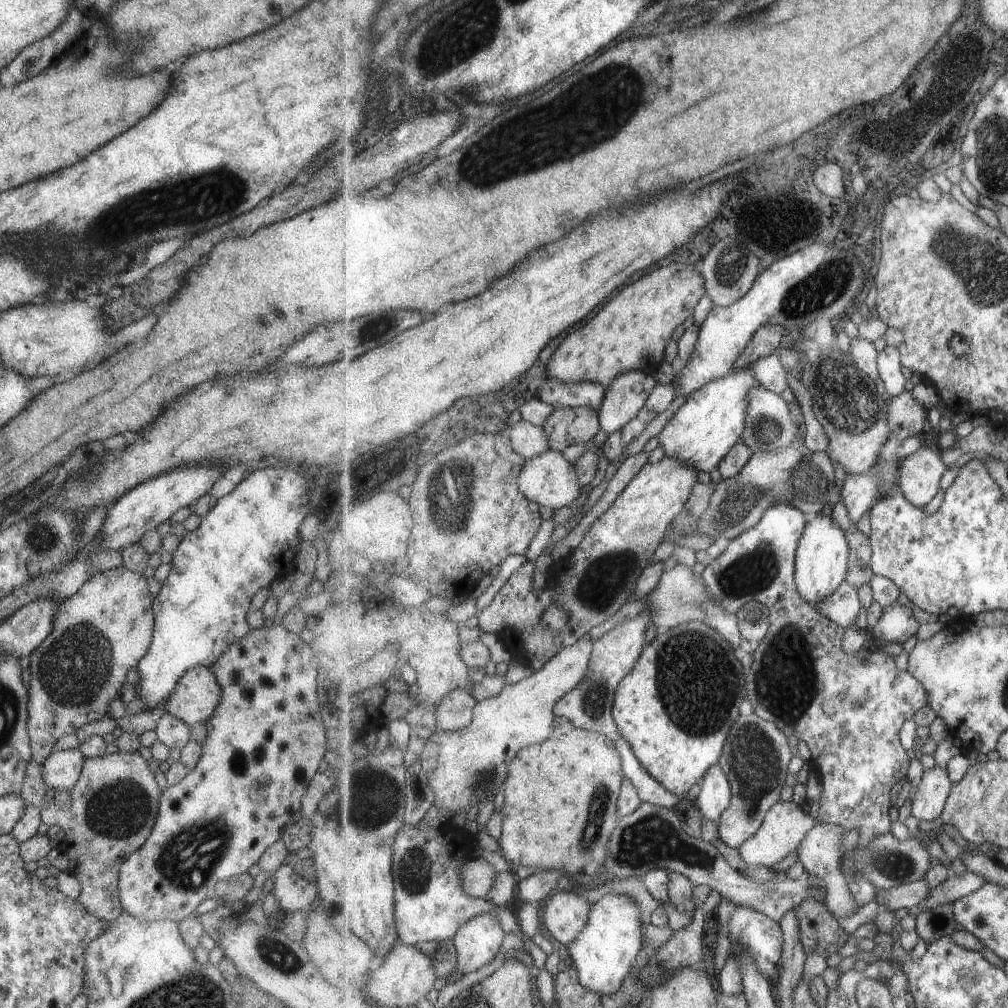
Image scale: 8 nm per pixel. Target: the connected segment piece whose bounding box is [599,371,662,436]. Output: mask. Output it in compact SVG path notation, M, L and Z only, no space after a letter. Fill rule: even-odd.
M625 372L607 389L601 406L600 427L611 436L620 432L645 406L662 377L645 372Z

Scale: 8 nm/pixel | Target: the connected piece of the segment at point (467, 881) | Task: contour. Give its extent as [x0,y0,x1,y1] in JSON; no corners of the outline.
[461,857,497,899]

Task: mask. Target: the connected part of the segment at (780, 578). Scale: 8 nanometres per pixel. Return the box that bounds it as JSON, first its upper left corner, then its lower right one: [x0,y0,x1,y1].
[702,502,929,907]

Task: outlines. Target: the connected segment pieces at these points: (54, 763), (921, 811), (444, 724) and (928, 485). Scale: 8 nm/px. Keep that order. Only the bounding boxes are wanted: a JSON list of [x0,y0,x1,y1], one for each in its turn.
[[40,748,84,792],[911,765,952,821],[436,688,478,732],[899,443,951,509]]

